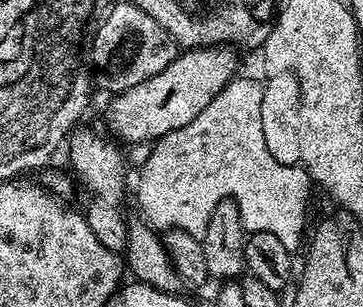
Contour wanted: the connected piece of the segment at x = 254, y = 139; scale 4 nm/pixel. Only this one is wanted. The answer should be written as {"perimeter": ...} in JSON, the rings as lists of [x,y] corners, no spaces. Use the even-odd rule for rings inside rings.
{"perimeter":[[[236,76],[217,97],[211,101],[185,128],[169,132],[150,147],[147,159],[143,162],[143,171],[139,174],[139,183],[135,186],[135,198],[139,201],[139,210],[144,219],[160,232],[180,230],[193,237],[202,239],[205,228],[209,228],[209,218],[213,208],[224,198],[231,198],[239,206],[243,229],[256,234],[264,230],[273,232],[285,248],[292,252],[305,242],[307,230],[307,205],[311,202],[313,183],[302,166],[286,166],[276,160],[269,152],[265,132],[261,132],[261,100],[264,83],[255,78]]]}

